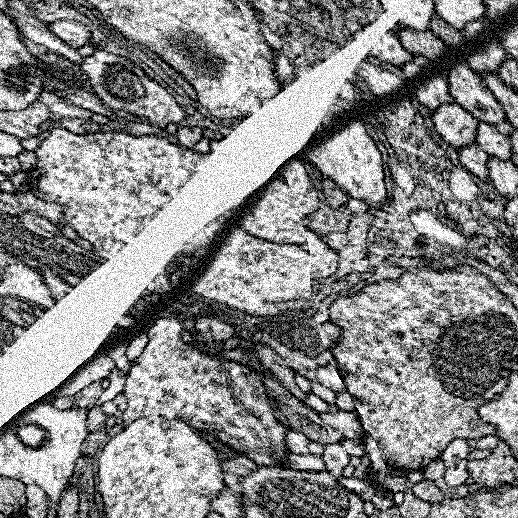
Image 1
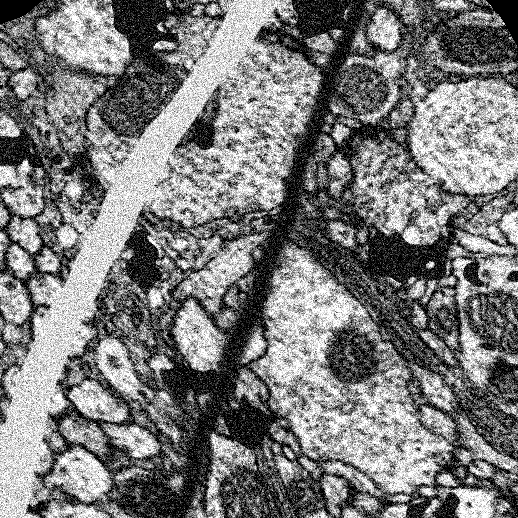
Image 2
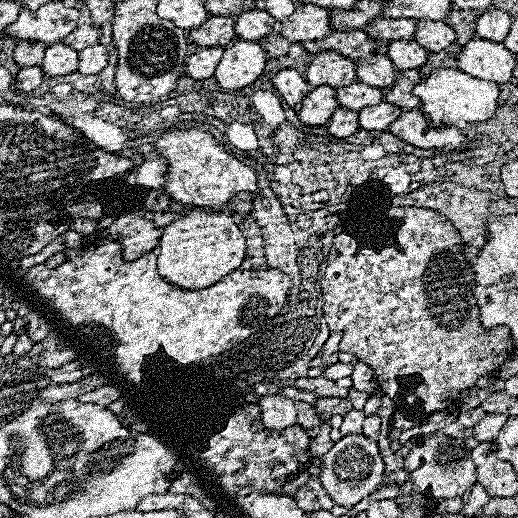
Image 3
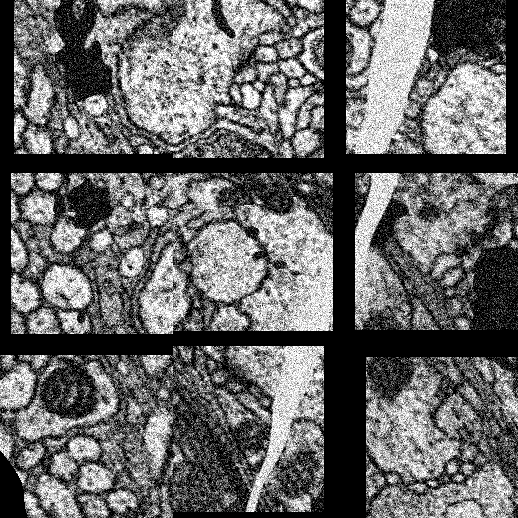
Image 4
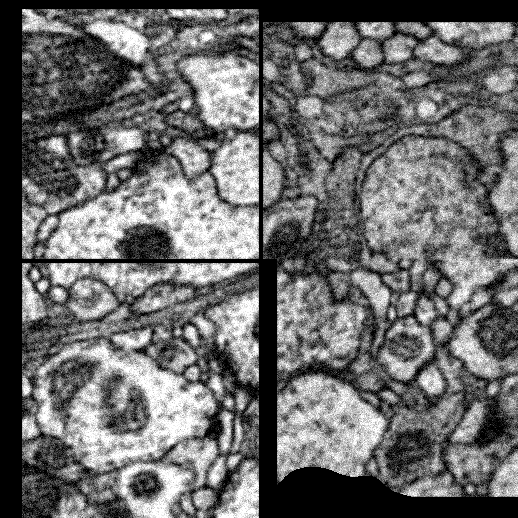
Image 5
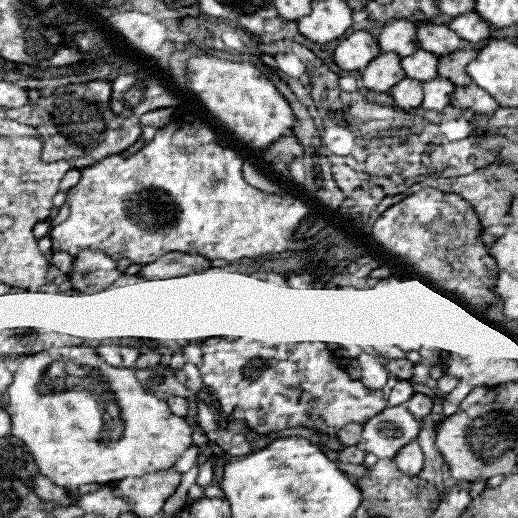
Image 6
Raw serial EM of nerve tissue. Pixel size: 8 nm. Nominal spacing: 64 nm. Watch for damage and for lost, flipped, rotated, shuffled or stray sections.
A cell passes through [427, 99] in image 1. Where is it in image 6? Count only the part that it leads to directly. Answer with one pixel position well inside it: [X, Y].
[361, 49]

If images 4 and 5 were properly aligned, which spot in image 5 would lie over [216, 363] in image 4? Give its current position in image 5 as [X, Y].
[163, 144]

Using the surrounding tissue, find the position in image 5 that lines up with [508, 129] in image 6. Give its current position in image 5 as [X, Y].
[472, 70]

